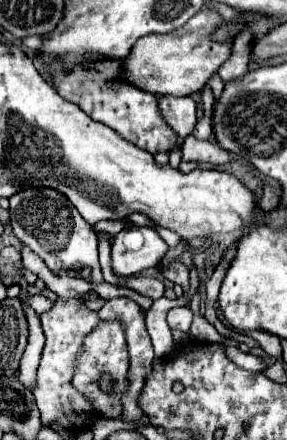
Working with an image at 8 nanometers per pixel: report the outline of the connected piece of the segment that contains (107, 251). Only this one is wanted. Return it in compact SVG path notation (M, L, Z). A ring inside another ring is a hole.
M97 232L99 262L104 280L114 286L124 287L122 282L115 277L111 269L111 244L112 237L105 232Z

